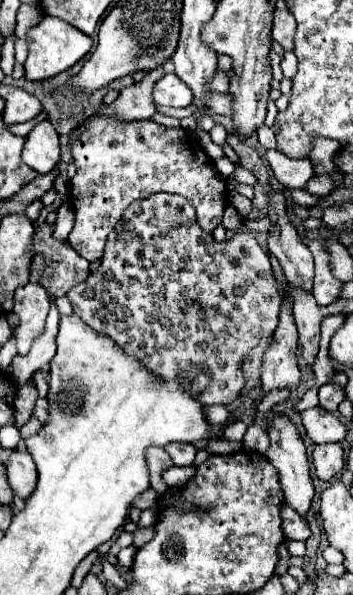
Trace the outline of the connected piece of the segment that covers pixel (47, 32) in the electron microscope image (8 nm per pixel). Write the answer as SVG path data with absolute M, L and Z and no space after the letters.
M45 16L39 24L35 24L27 32L27 46L29 56L25 60L25 78L27 80L45 80L51 78L67 68L71 68L77 60L81 60L93 46L93 40L87 34L81 34L81 30L69 26L67 22L61 22L61 18Z

